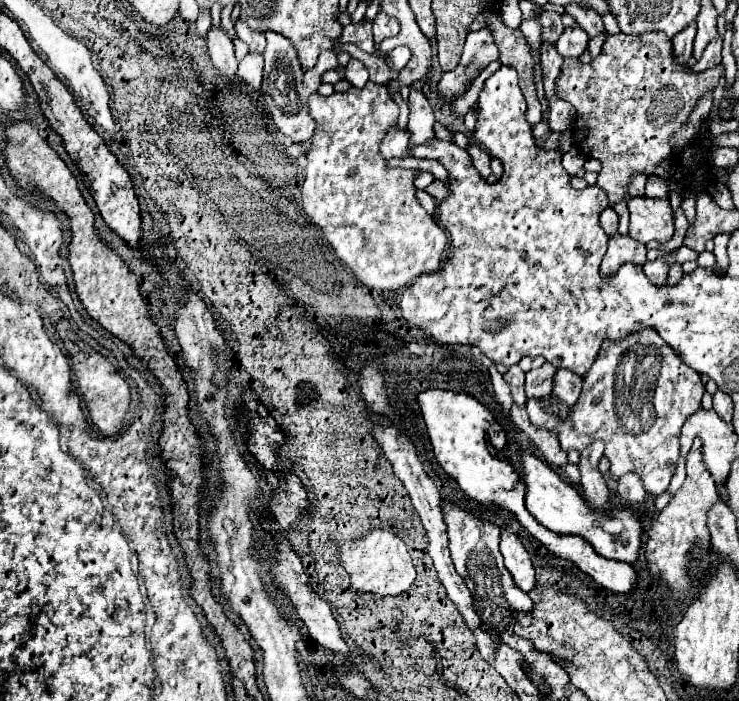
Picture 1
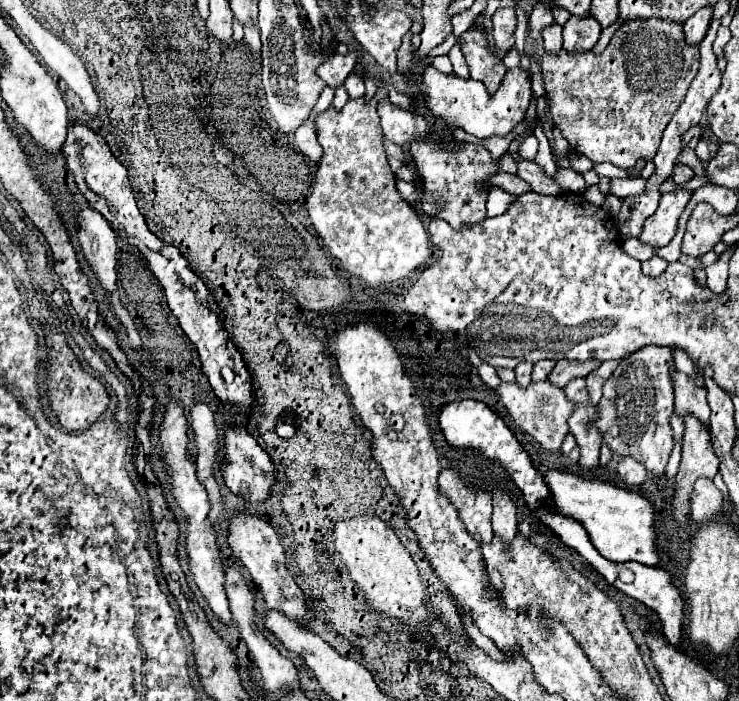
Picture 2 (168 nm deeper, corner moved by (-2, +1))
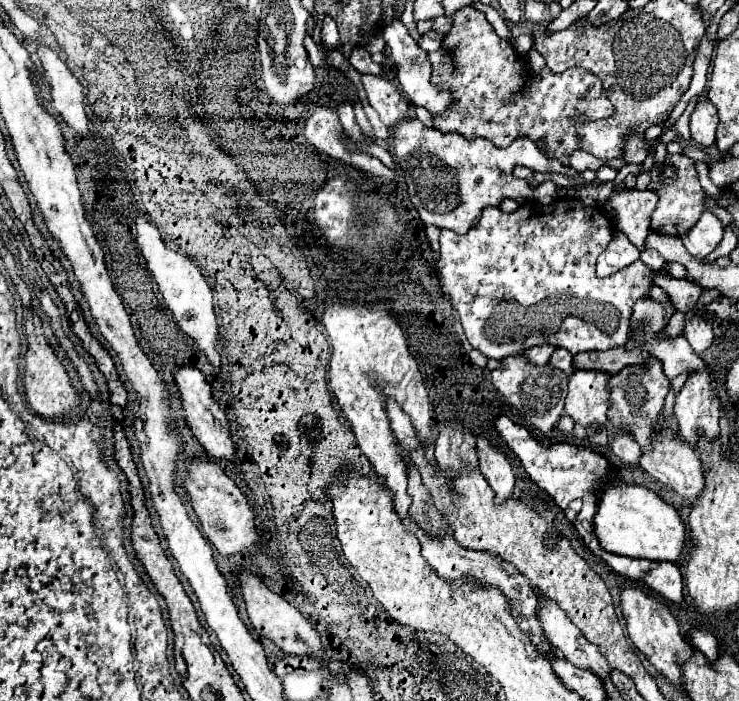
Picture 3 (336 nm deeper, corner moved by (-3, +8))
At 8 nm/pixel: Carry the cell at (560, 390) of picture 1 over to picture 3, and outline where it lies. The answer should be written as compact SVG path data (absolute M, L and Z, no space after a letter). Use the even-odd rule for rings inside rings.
M577 369L569 379L565 413L579 425L607 421L609 375L595 369Z

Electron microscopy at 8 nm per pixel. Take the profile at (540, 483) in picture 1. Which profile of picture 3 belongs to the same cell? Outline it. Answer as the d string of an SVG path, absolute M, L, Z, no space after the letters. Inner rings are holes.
M611 483L601 495L595 515L595 535L609 553L675 563L685 545L685 523L681 515L653 491L637 485Z

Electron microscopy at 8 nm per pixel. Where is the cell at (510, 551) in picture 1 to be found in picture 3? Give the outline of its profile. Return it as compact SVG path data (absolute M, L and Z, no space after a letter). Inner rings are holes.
M477 437L477 457L479 457L479 469L485 475L491 489L497 493L495 501L503 503L513 495L513 471L507 461L507 457L493 447L485 437Z

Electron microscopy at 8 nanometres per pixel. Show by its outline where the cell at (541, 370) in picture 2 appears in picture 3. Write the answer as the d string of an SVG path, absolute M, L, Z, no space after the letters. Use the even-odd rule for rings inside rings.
M557 349L557 351L553 353L553 357L551 357L549 363L551 363L553 367L565 371L565 373L573 373L573 371L575 371L575 367L573 367L573 355L571 355L569 351L565 351L565 349Z

